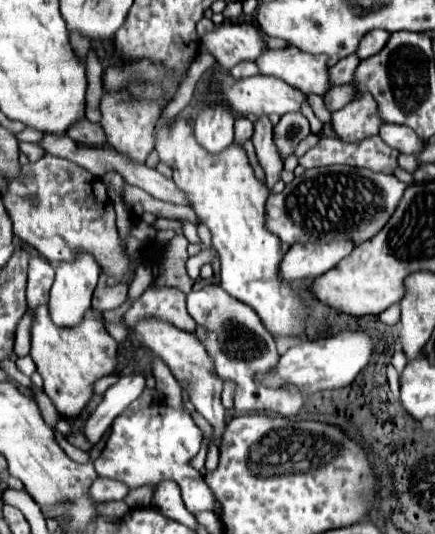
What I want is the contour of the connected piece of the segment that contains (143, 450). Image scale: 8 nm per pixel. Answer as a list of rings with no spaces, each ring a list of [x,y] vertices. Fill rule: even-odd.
[[[150,405],[138,413],[124,411],[120,417],[116,417],[108,443],[100,457],[96,457],[94,467],[100,477],[122,481],[130,489],[172,479],[180,485],[184,505],[190,513],[196,515],[198,511],[214,511],[214,493],[206,485],[204,477],[188,463],[200,451],[200,443],[202,431],[192,421],[190,413],[176,411],[168,405]]]

